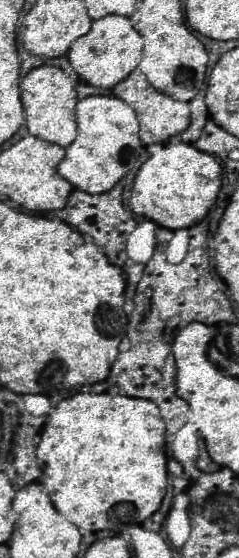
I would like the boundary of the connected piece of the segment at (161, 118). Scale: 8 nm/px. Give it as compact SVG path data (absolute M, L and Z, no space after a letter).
M134 70L126 80L118 82L114 88L114 94L122 100L126 100L138 114L138 122L140 122L140 138L144 144L154 144L158 140L164 140L176 132L182 132L188 124L190 124L190 106L188 102L180 102L174 100L170 94L164 94L160 90L156 90L154 86L148 84L148 80L144 78L144 74L140 74L138 70Z

